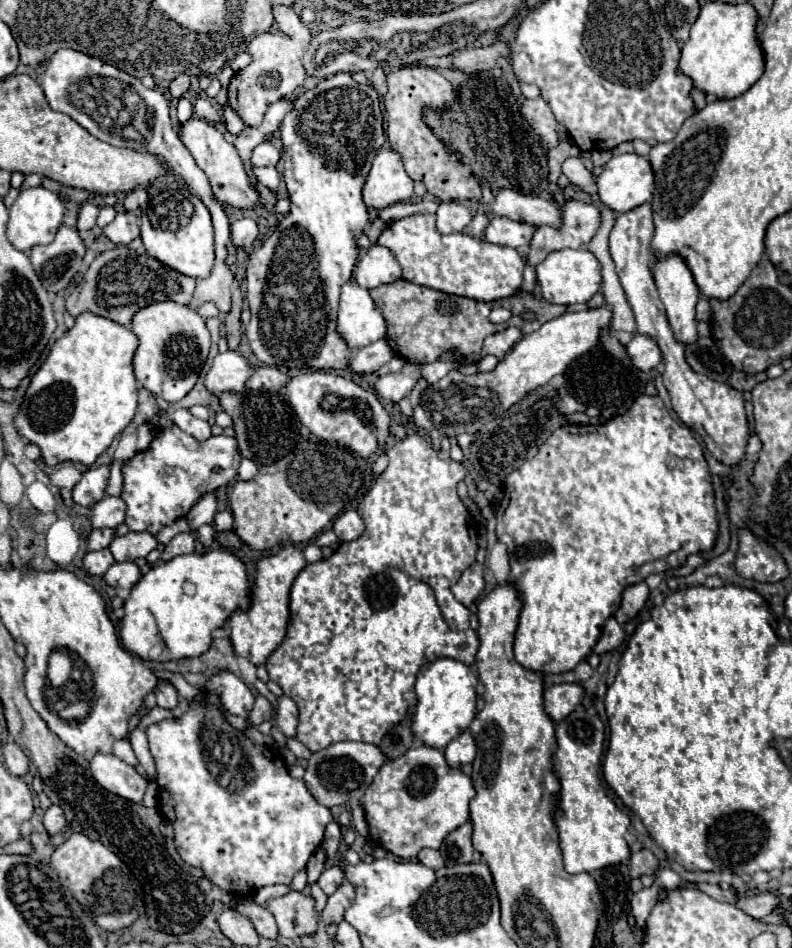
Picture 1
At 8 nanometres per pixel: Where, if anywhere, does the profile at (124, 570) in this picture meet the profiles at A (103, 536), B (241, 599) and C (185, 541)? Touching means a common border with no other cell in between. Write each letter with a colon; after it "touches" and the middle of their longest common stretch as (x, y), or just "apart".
A: apart
B: touches (135, 583)
C: apart

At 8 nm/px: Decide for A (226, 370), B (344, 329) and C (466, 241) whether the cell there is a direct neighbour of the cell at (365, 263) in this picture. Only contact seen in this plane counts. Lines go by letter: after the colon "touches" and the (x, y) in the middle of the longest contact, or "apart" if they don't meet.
A: apart
B: touches (359, 285)
C: touches (394, 255)

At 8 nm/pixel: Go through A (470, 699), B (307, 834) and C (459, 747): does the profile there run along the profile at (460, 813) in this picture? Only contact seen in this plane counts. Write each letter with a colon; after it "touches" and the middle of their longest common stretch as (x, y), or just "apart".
A: touches (431, 746)
B: apart
C: touches (447, 761)

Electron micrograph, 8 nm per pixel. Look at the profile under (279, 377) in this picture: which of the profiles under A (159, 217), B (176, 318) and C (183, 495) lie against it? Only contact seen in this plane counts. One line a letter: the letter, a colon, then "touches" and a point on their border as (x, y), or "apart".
A: apart
B: apart
C: apart

